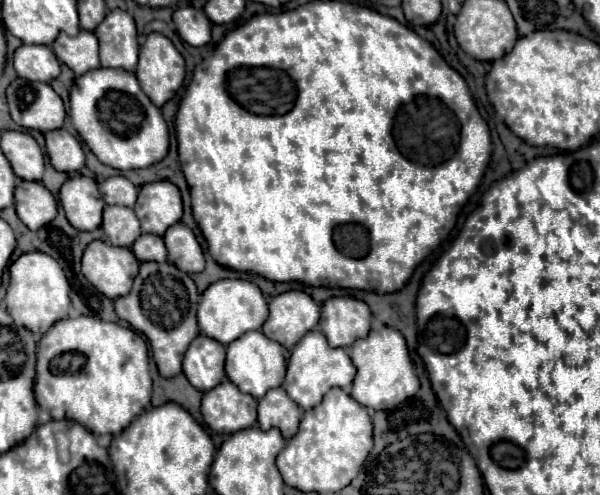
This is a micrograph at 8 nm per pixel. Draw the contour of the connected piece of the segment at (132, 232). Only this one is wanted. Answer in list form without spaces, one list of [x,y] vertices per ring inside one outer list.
[[[106,206],[102,230],[110,244],[114,246],[132,246],[132,242],[142,234],[140,222],[132,208],[124,206]]]

